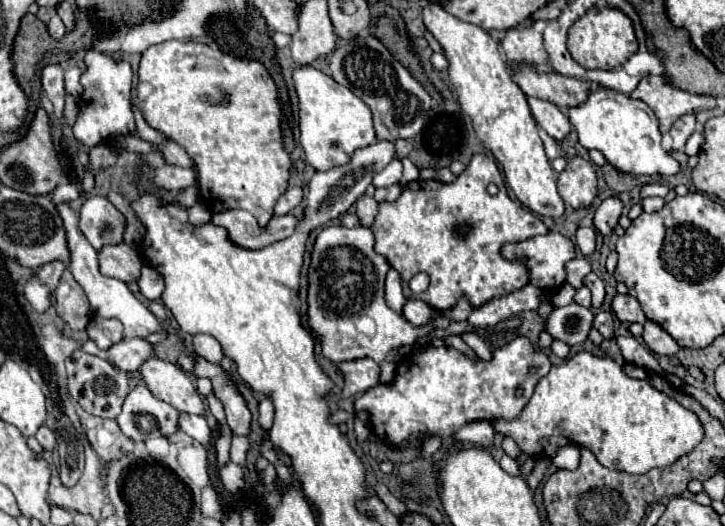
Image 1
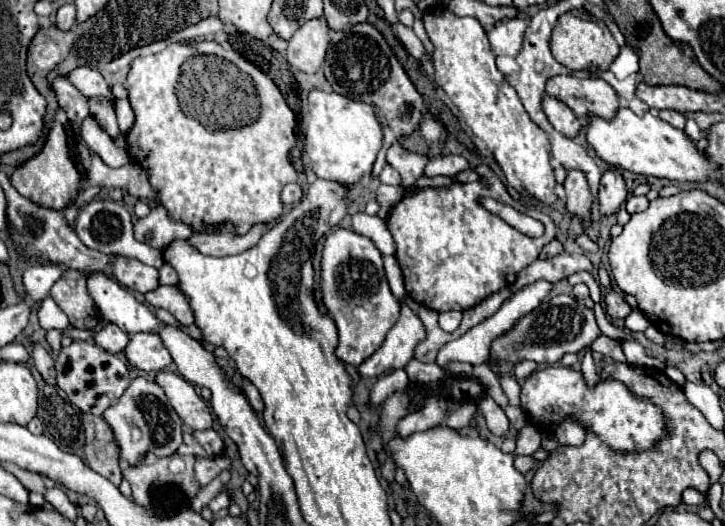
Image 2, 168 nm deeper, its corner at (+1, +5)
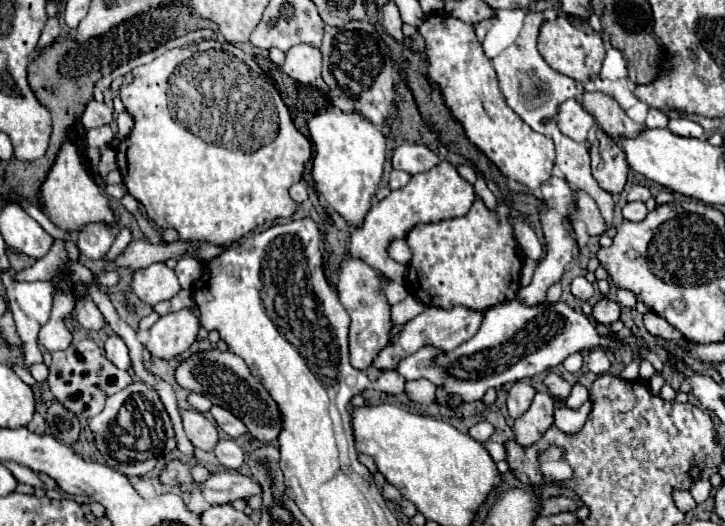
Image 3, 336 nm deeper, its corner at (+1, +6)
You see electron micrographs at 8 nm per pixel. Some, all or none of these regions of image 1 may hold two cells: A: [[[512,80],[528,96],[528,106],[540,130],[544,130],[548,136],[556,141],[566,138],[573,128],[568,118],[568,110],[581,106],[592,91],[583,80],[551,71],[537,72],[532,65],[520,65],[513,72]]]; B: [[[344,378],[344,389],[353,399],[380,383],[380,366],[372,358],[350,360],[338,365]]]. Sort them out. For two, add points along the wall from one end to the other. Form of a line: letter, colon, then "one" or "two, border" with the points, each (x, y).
A: two, border (528, 97), (533, 96), (546, 99), (558, 105), (567, 113)
B: one

